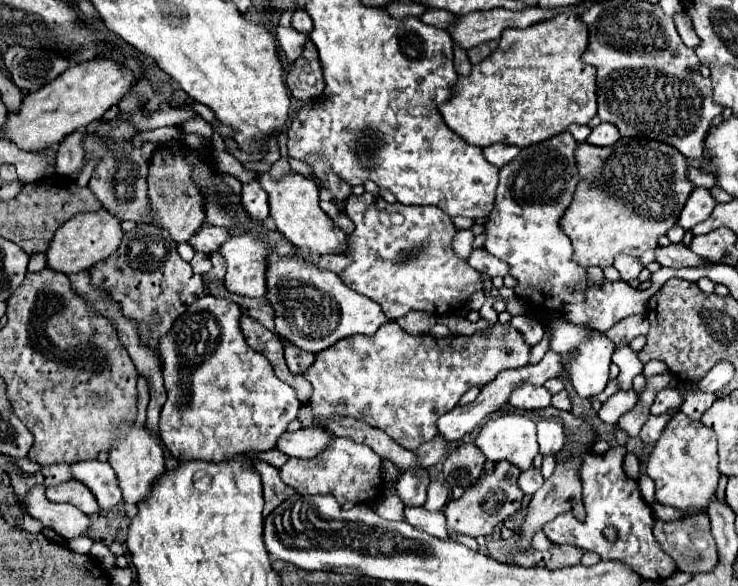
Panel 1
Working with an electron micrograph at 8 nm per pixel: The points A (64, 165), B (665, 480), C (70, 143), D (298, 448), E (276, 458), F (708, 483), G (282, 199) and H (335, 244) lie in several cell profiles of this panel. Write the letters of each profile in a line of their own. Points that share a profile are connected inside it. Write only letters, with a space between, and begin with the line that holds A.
A C
B F
D
E
G H

